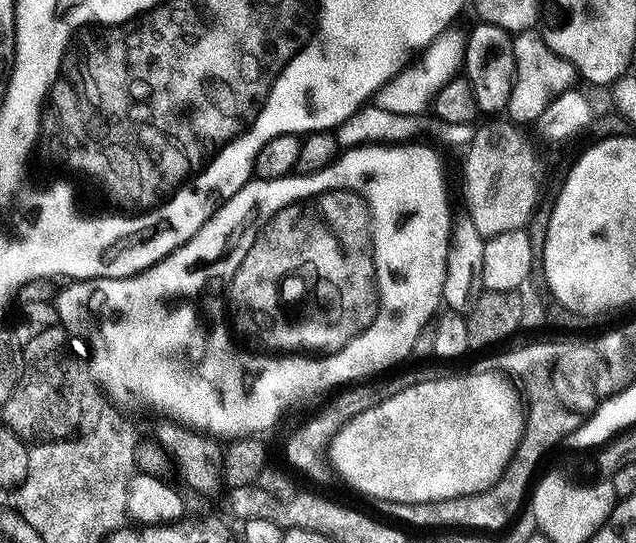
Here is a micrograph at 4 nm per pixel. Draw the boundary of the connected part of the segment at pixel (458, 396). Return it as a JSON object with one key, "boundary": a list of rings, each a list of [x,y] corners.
{"boundary":[[[481,371],[475,379],[467,375],[445,375],[442,379],[431,377],[419,385],[411,385],[403,390],[403,393],[396,393],[395,397],[387,398],[379,405],[359,413],[351,421],[344,423],[328,443],[327,463],[337,470],[337,475],[349,487],[354,487],[361,495],[366,495],[369,499],[380,502],[438,502],[445,498],[459,498],[461,495],[475,494],[479,491],[487,490],[492,486],[502,474],[506,464],[512,458],[513,450],[517,448],[517,442],[524,434],[524,412],[523,399],[518,388],[514,386],[508,378],[502,374],[495,375],[489,371]]]}

